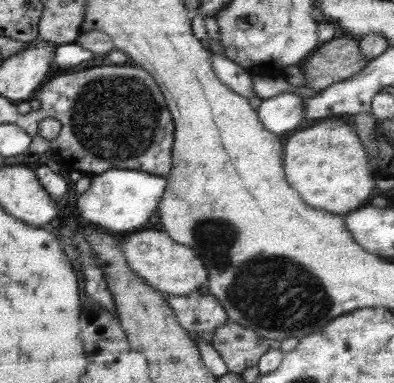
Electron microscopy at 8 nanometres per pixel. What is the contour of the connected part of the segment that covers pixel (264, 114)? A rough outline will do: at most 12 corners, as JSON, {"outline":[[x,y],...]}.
{"outline":[[283,91],[262,99],[258,118],[271,133],[303,123],[306,102]]}

